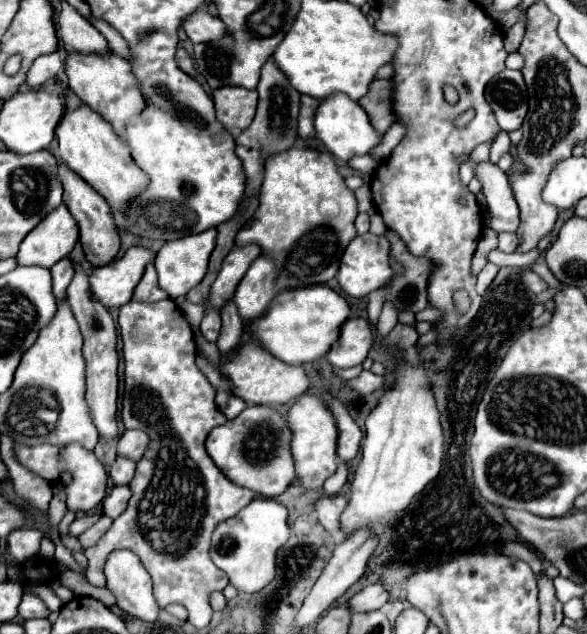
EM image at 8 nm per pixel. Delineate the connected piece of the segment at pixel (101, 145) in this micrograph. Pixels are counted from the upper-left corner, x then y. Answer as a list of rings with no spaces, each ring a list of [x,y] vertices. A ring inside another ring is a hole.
[[[72,90],[66,92],[66,112],[56,128],[56,138],[62,162],[86,180],[100,196],[104,196],[114,212],[124,212],[124,208],[132,204],[134,196],[140,196],[140,192],[148,186],[148,176],[132,160],[130,148],[112,132],[112,126],[106,124],[106,120],[102,120],[94,110],[86,108]]]

